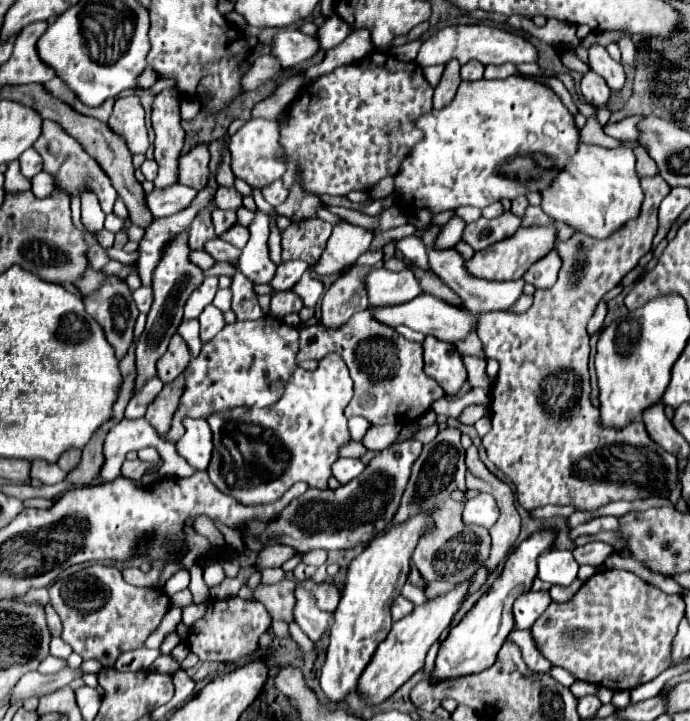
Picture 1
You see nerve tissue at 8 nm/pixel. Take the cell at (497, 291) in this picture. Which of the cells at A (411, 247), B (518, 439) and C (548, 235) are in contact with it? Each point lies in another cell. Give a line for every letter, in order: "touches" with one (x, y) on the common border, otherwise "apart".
A: touches (425, 252)
B: touches (493, 312)
C: touches (485, 279)

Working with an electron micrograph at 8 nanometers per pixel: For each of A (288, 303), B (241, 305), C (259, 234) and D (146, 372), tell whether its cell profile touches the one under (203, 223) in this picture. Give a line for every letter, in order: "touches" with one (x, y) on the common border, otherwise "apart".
A: apart
B: apart
C: apart
D: touches (188, 240)

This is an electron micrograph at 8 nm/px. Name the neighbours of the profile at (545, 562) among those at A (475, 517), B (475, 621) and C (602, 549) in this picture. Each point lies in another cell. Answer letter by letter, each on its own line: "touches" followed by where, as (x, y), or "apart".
A: apart
B: touches (538, 558)
C: touches (575, 558)

